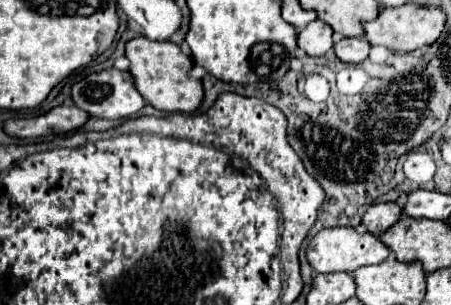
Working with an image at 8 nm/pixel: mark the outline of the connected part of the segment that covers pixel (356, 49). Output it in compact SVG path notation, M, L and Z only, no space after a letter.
M341 38L335 42L333 52L341 62L361 64L369 56L369 42L365 38Z

